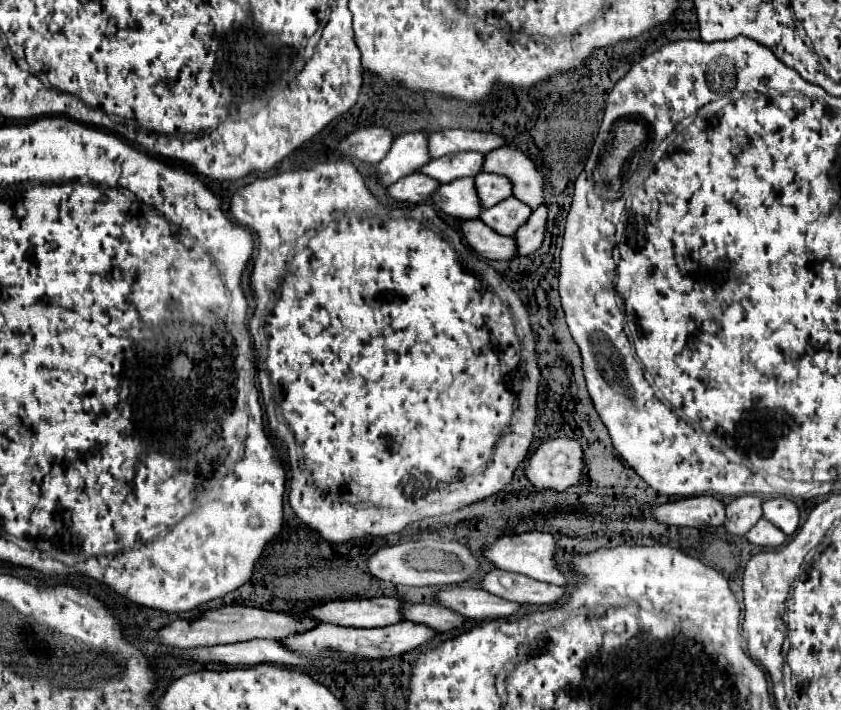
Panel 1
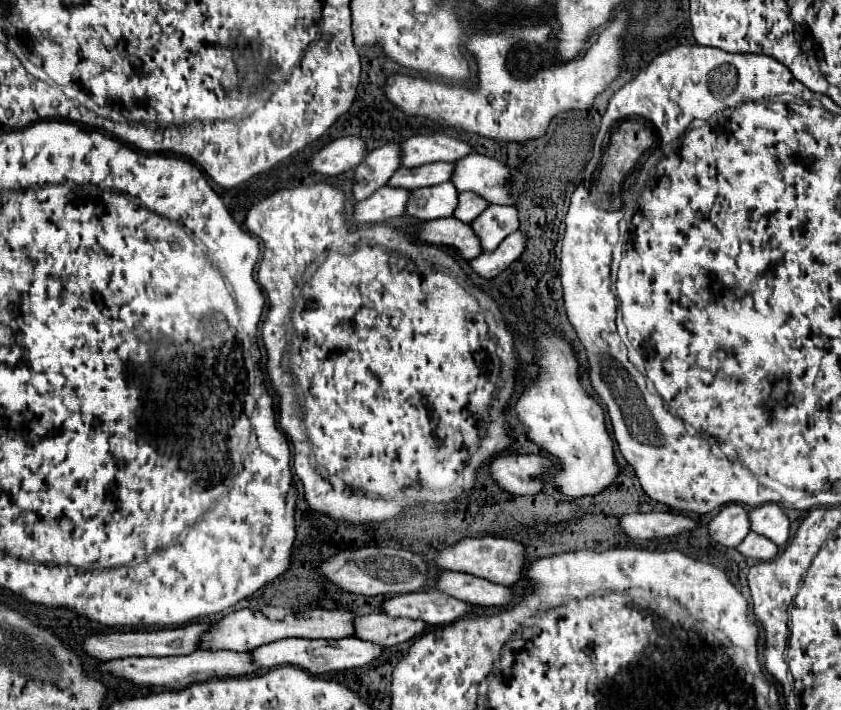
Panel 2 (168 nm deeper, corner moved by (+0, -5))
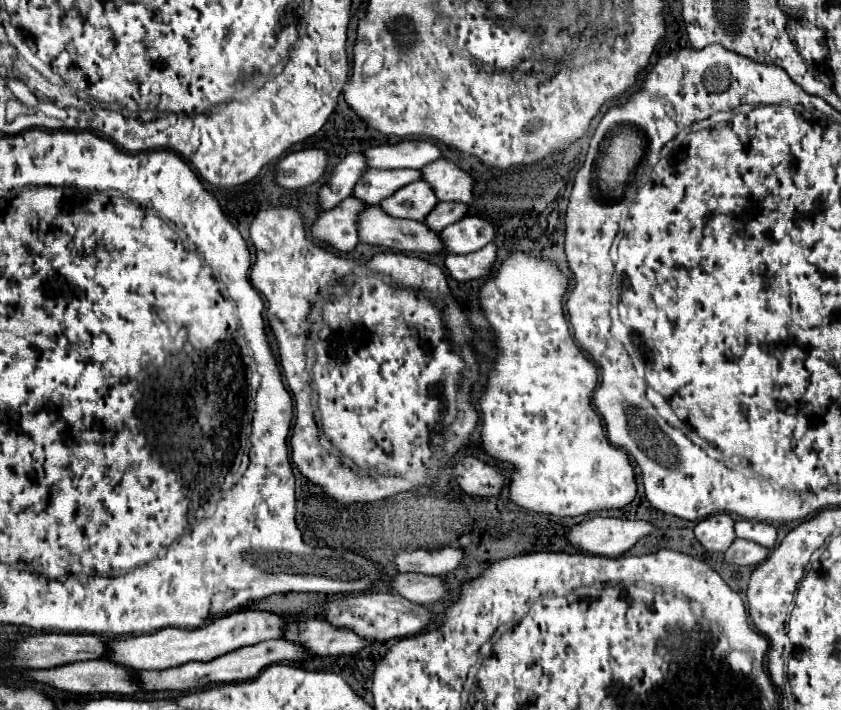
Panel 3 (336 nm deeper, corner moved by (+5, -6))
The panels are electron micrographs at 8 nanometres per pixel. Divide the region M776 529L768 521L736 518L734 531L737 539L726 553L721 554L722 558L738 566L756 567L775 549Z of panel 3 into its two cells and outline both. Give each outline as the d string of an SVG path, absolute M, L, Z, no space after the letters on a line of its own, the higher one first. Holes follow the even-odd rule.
M736 518L734 531L737 539L750 540L768 548L769 552L775 549L777 528L771 522Z
M736 539L726 553L721 554L727 562L738 566L753 566L761 564L769 555L768 548L751 542L750 540Z

